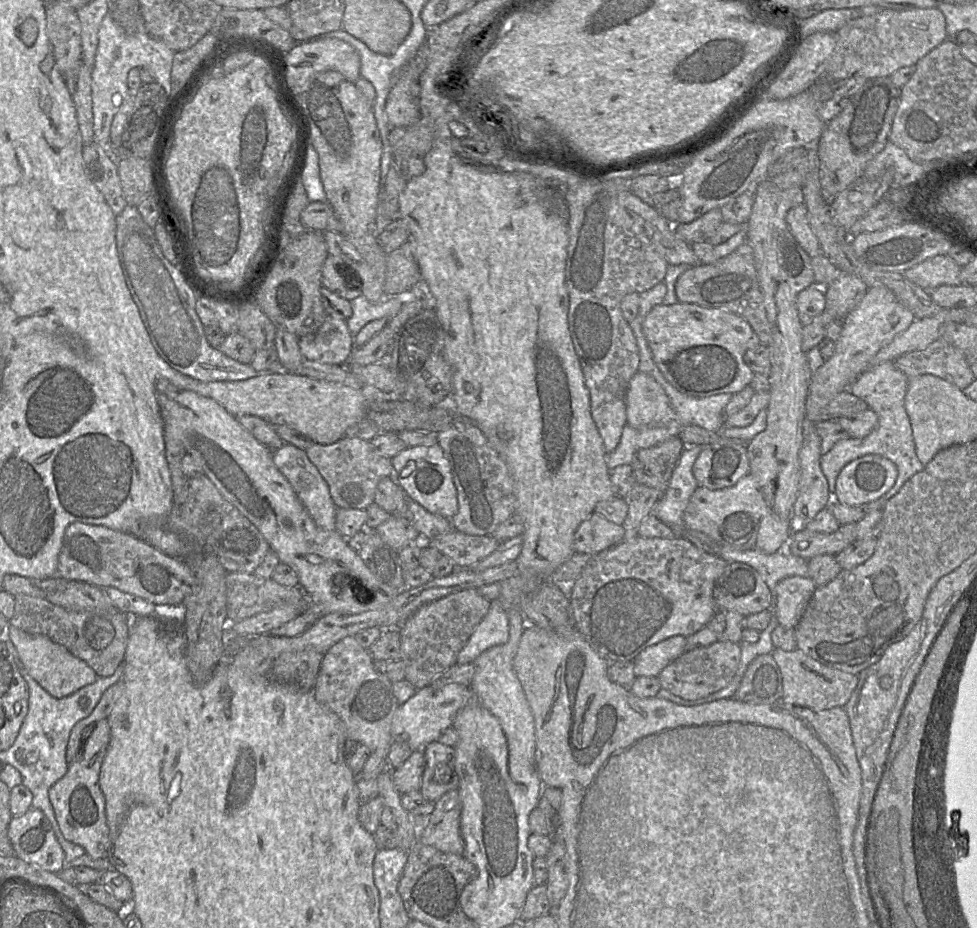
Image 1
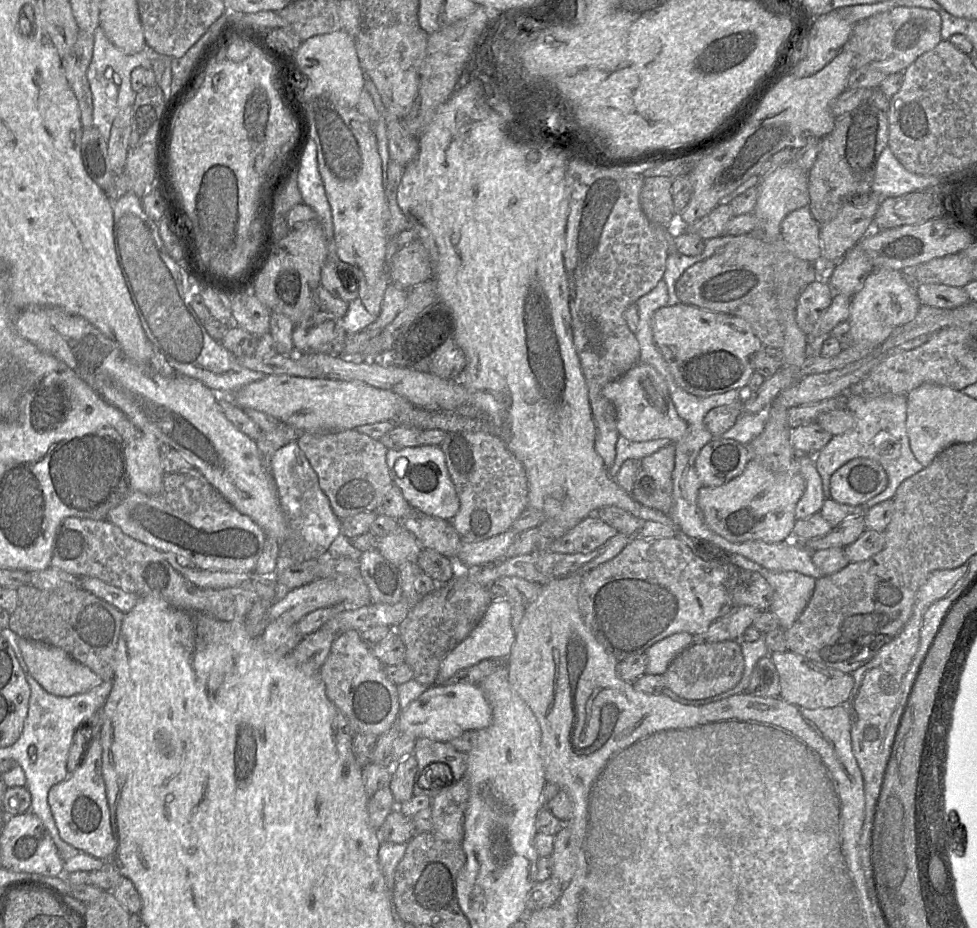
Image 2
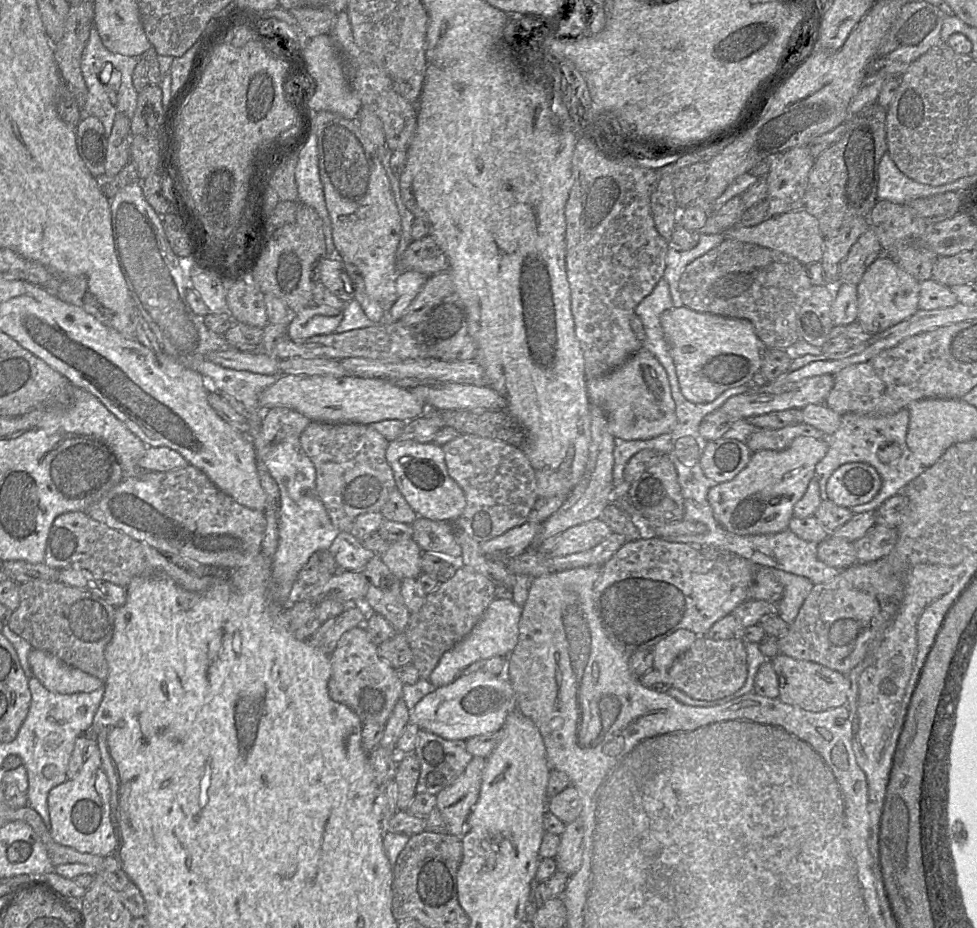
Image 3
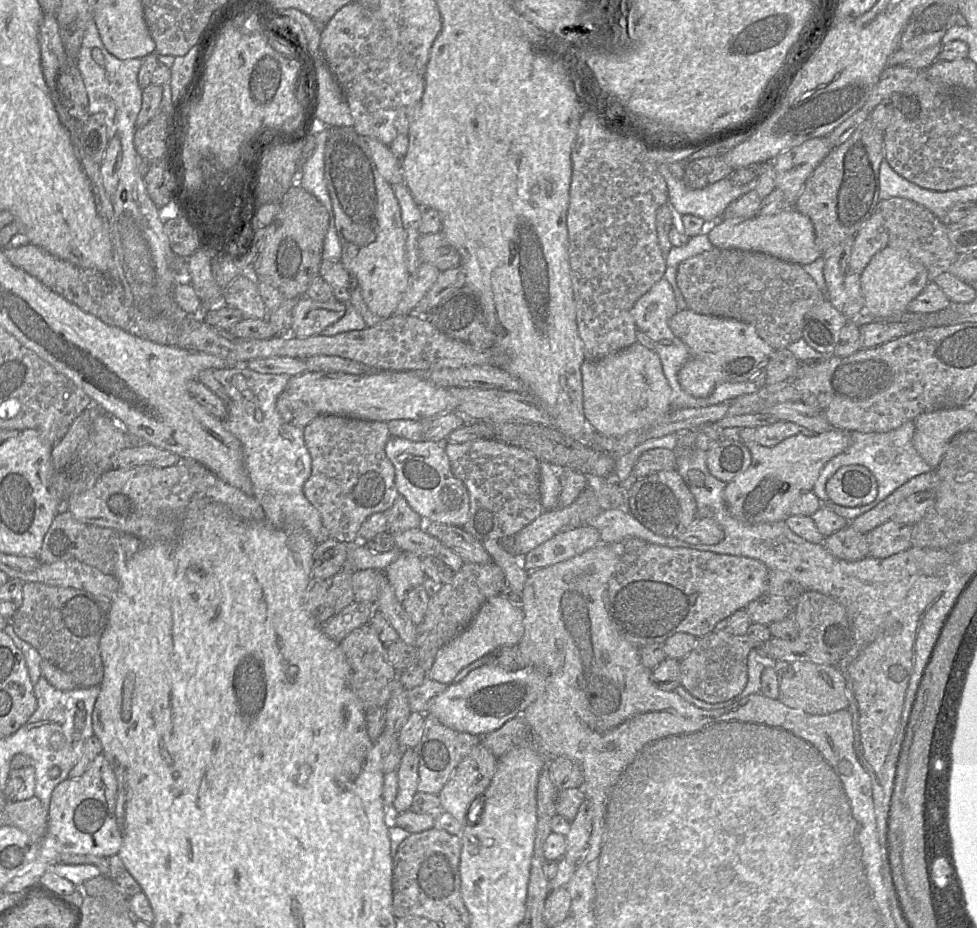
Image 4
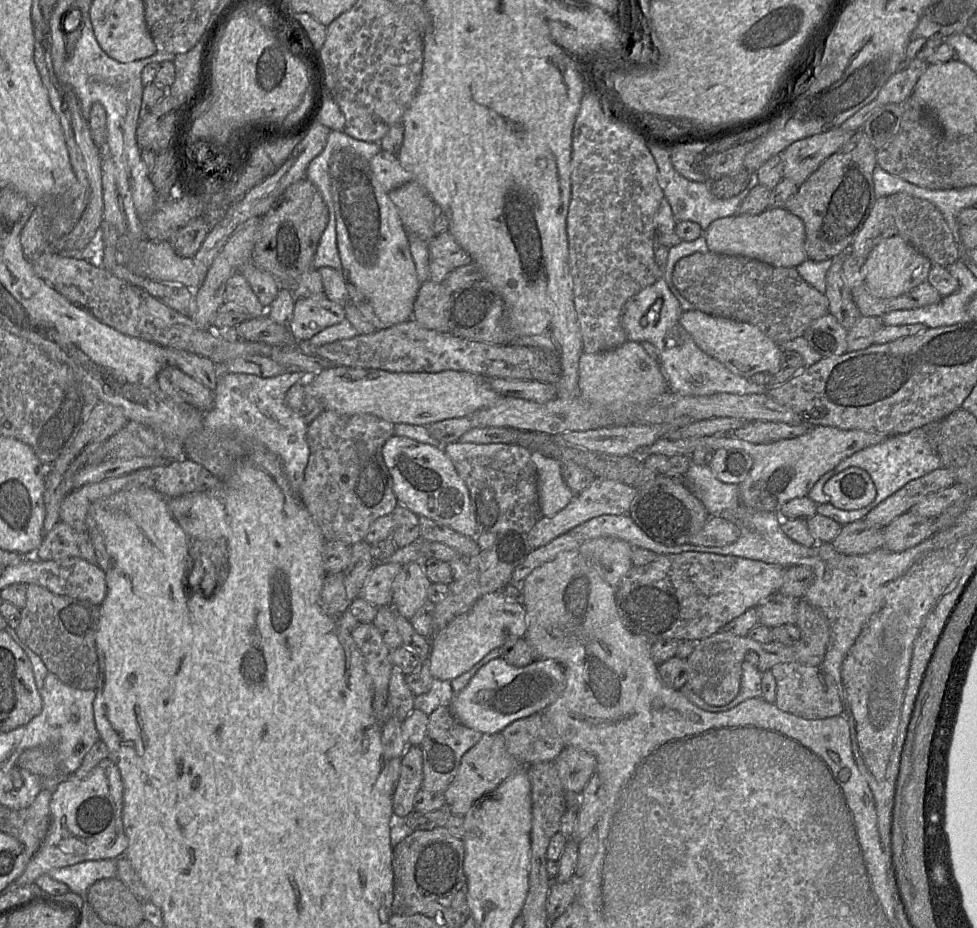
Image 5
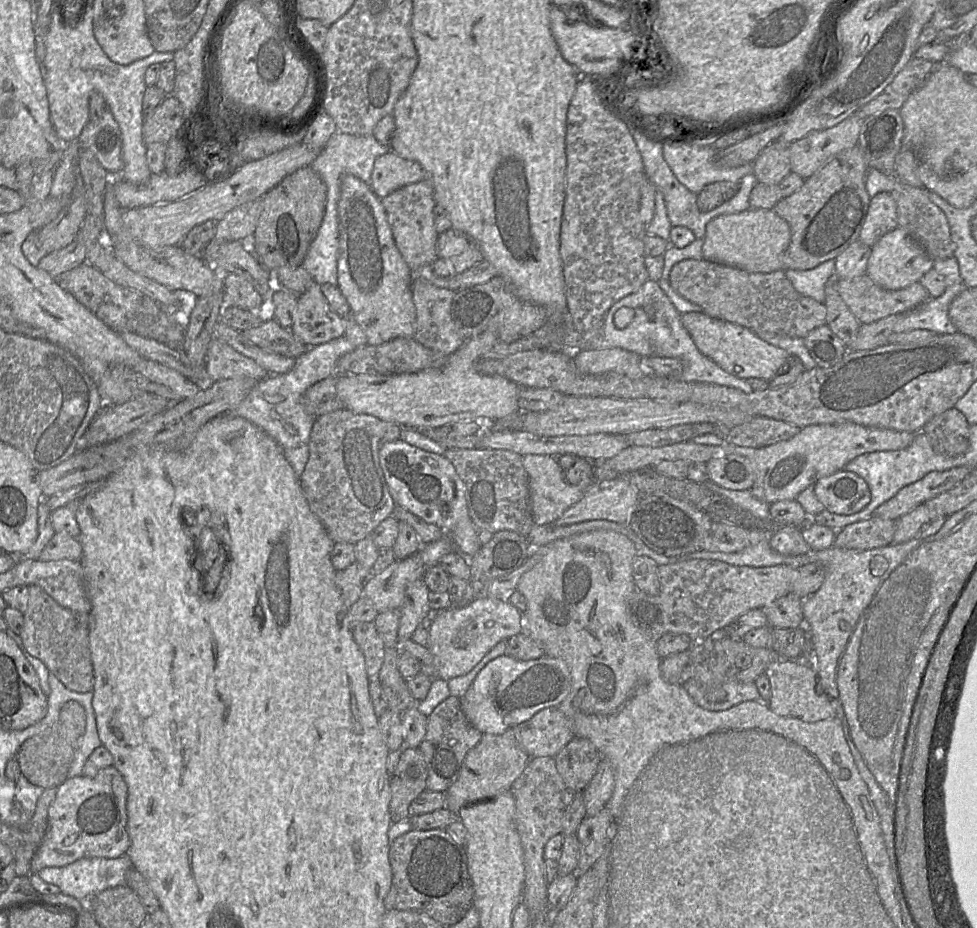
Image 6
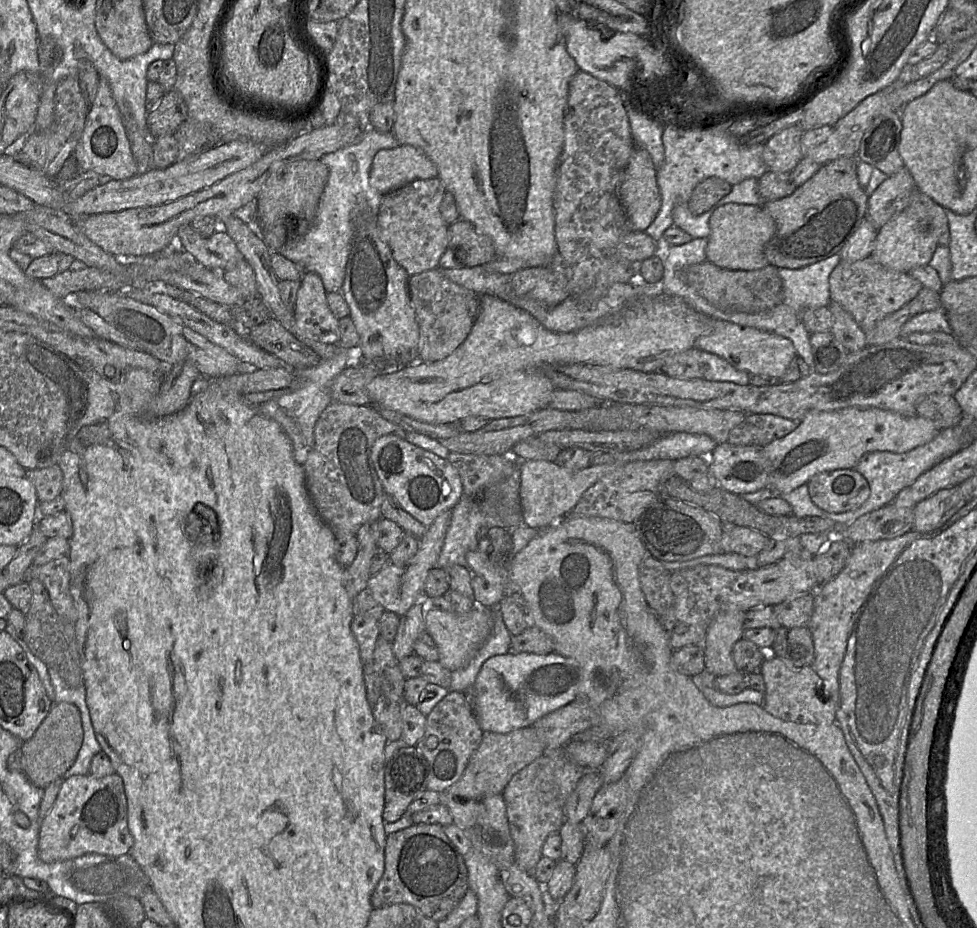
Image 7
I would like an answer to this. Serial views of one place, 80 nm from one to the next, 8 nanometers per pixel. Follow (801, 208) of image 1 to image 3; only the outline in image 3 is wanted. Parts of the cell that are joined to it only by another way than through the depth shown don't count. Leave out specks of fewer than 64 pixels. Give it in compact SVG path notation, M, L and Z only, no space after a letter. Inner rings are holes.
M805 209L772 216L755 226L744 227L737 224L722 234L725 239L734 239L779 251L795 258L805 266L821 261L823 255L823 236L818 220Z

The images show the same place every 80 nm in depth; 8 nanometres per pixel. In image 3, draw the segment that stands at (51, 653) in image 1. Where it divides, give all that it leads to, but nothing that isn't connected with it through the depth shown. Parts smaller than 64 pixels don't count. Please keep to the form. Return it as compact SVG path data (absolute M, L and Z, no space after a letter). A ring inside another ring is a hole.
M34 648L30 651L29 662L35 677L55 693L92 692L104 686L104 682L97 677L72 667L40 649Z

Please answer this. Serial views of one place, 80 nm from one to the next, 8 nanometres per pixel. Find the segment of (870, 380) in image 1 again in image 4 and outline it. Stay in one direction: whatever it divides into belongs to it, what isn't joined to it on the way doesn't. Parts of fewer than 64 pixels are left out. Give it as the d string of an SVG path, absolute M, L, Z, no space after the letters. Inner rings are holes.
M914 419L908 420L898 428L888 432L870 432L862 433L851 431L850 444L845 451L831 458L822 468L817 477L812 492L820 499L820 501L828 505L836 514L842 516L849 522L857 518L861 514L869 511L879 502L889 496L898 487L909 481L915 476L931 471L933 468L927 464L917 453L912 443L912 437L915 430ZM847 465L865 466L875 477L878 487L876 498L863 506L843 507L829 501L825 490L828 479L841 467Z

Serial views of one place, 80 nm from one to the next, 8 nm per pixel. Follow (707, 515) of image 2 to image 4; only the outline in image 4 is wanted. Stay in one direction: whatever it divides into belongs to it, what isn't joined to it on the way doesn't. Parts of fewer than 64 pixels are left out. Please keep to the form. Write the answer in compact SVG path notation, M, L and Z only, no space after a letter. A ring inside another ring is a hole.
M831 428L813 436L797 434L772 447L743 442L752 459L748 468L725 486L724 500L728 511L735 519L748 524L784 521L790 515L791 504L812 490L824 465L847 449L849 433Z

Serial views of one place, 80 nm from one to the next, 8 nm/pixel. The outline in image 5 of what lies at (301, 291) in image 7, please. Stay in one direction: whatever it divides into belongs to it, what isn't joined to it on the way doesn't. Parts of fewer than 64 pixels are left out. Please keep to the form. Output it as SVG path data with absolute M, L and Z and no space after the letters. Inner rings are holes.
M323 292L307 298L296 298L293 318L288 328L296 342L308 341L344 319L344 307L329 300Z

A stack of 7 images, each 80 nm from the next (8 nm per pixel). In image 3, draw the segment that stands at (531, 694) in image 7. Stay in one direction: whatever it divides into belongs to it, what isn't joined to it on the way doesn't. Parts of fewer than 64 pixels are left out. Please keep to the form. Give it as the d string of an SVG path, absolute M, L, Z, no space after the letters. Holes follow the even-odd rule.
M476 671L456 678L450 684L437 687L424 696L410 711L409 722L420 729L427 730L447 740L467 740L473 736L498 731L505 723L507 716L517 709L517 700L511 683L504 675L493 675Z

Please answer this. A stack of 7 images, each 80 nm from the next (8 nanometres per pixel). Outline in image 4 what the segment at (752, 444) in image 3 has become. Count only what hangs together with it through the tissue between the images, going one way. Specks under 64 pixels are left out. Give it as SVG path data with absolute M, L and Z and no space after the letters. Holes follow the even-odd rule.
M782 420L771 425L742 427L739 430L739 438L742 442L751 441L766 447L775 446L784 439L797 434L813 436L816 433L801 425Z

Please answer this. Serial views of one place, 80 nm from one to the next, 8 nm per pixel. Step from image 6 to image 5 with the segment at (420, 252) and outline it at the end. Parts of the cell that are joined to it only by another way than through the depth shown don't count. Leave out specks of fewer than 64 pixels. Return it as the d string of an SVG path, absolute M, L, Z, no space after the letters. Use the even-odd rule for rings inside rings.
M417 182L405 183L389 192L407 234L413 233L430 242L436 233L433 229L435 202Z

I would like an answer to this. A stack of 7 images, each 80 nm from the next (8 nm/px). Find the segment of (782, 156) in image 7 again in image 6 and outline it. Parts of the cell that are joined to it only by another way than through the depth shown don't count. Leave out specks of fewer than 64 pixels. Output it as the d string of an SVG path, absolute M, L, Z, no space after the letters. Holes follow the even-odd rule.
M776 140L766 146L753 162L758 182L779 184L791 173L789 144Z

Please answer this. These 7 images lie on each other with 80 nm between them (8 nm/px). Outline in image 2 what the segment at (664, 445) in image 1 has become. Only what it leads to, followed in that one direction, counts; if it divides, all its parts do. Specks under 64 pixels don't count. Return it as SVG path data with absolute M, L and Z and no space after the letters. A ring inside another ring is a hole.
M674 442L640 460L631 491L639 504L669 514L673 505Z

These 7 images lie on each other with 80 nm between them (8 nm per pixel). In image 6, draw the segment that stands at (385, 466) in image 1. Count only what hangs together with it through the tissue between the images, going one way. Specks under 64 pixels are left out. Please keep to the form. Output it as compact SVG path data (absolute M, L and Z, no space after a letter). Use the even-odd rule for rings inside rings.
M347 409L331 411L316 418L310 434L309 459L299 479L311 510L334 543L348 542L355 545L370 535L384 519L392 516L395 502L380 466L379 450L386 442L400 439L400 436L399 425Z

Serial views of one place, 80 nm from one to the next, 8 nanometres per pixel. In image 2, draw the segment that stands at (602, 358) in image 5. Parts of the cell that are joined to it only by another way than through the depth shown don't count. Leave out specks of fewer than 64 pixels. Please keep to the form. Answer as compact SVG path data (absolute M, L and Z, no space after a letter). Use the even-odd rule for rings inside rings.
M639 361L620 378L606 384L602 394L615 408L619 435L628 440L668 438L673 443L686 432L687 424L678 416L664 378L649 364Z

